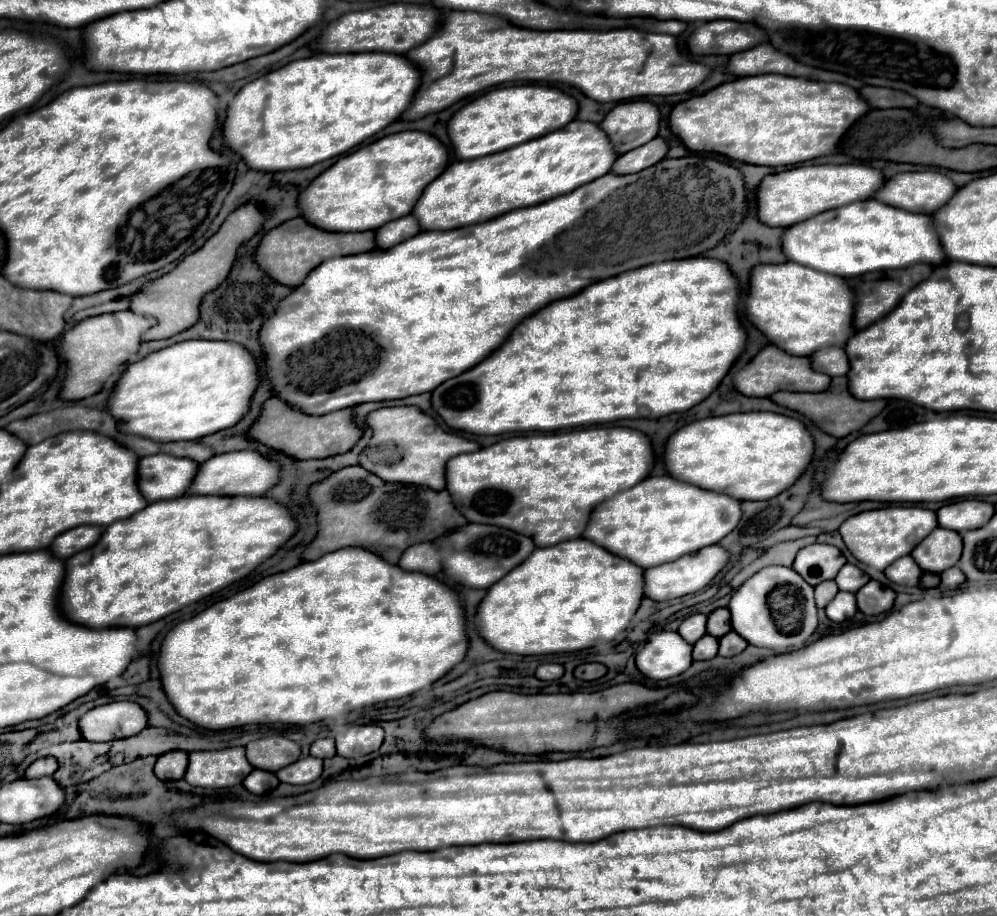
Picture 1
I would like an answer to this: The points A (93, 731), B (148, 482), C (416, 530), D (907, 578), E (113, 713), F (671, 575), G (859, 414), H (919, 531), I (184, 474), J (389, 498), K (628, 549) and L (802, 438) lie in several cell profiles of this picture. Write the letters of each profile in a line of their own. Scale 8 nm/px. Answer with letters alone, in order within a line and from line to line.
A E
B I
C J
D
F
G
H
K
L

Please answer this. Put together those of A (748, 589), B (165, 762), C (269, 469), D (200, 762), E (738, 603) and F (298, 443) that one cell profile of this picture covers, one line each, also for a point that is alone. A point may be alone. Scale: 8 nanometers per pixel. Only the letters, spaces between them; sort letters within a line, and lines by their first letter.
A E
B
C
D
F

